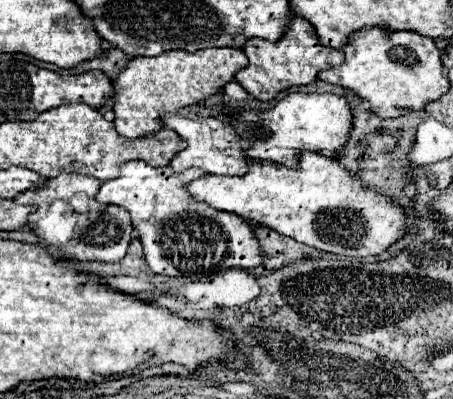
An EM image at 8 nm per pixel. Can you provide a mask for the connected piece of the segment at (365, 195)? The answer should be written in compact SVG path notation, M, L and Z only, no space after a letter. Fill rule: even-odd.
M302 152L300 168L292 170L282 164L272 162L252 162L248 174L244 176L204 176L194 180L188 190L196 200L204 200L212 208L234 212L248 220L250 224L260 224L288 236L296 242L312 246L322 252L346 256L346 258L368 258L386 252L396 240L406 234L406 212L390 196L382 196L374 188L362 184L358 176L352 176L338 160L320 156L314 152Z

